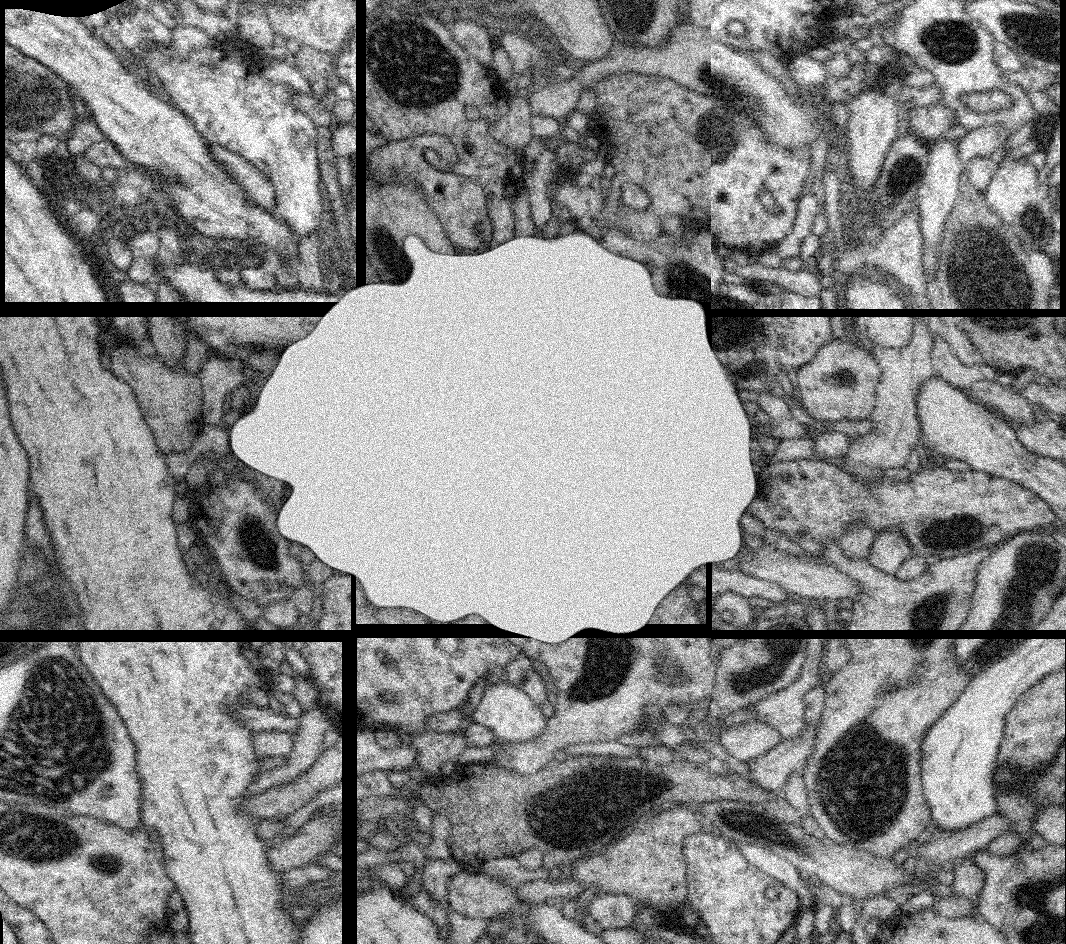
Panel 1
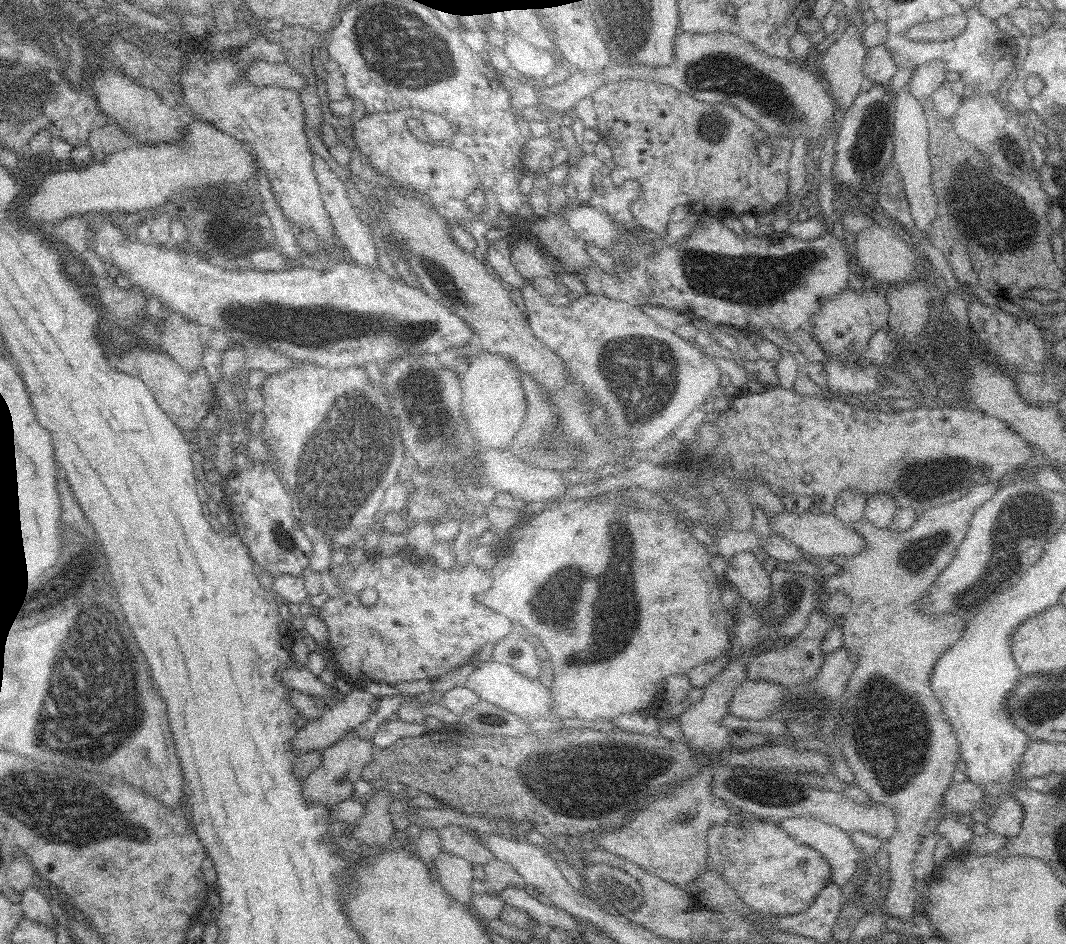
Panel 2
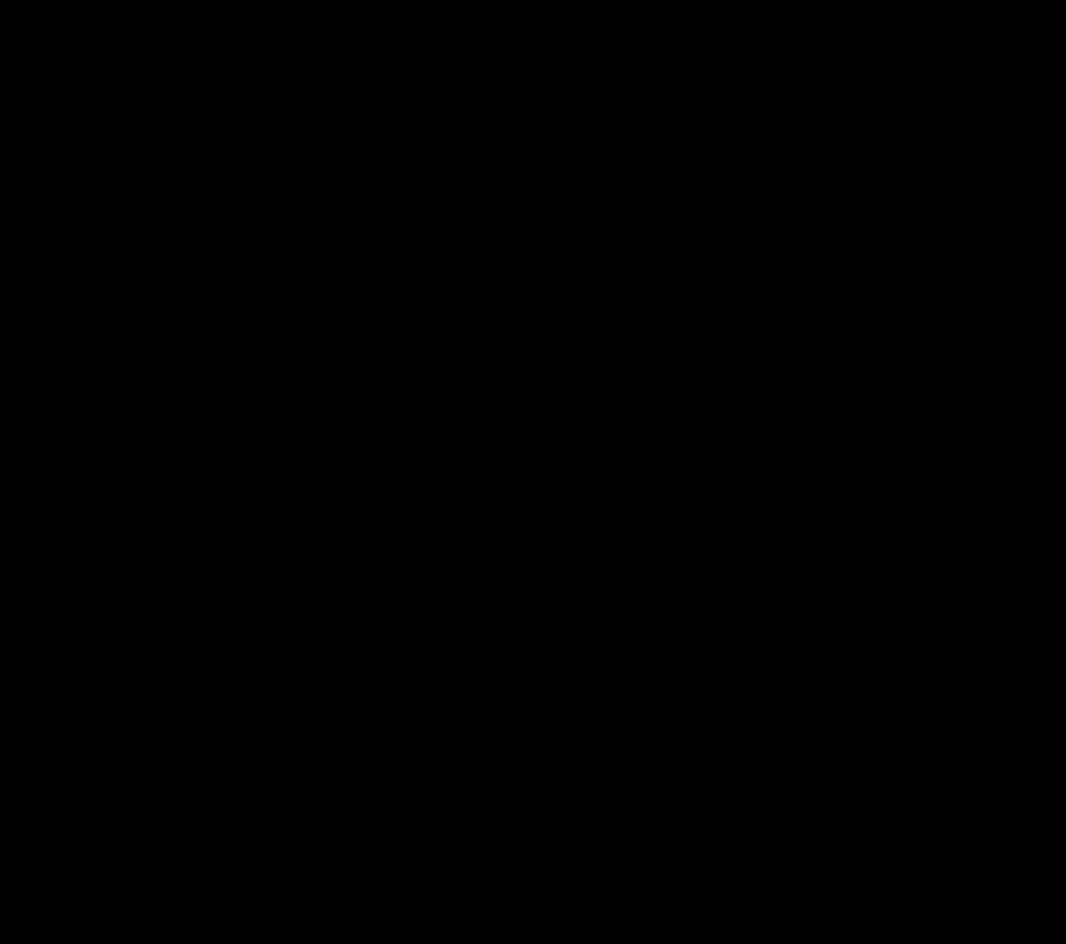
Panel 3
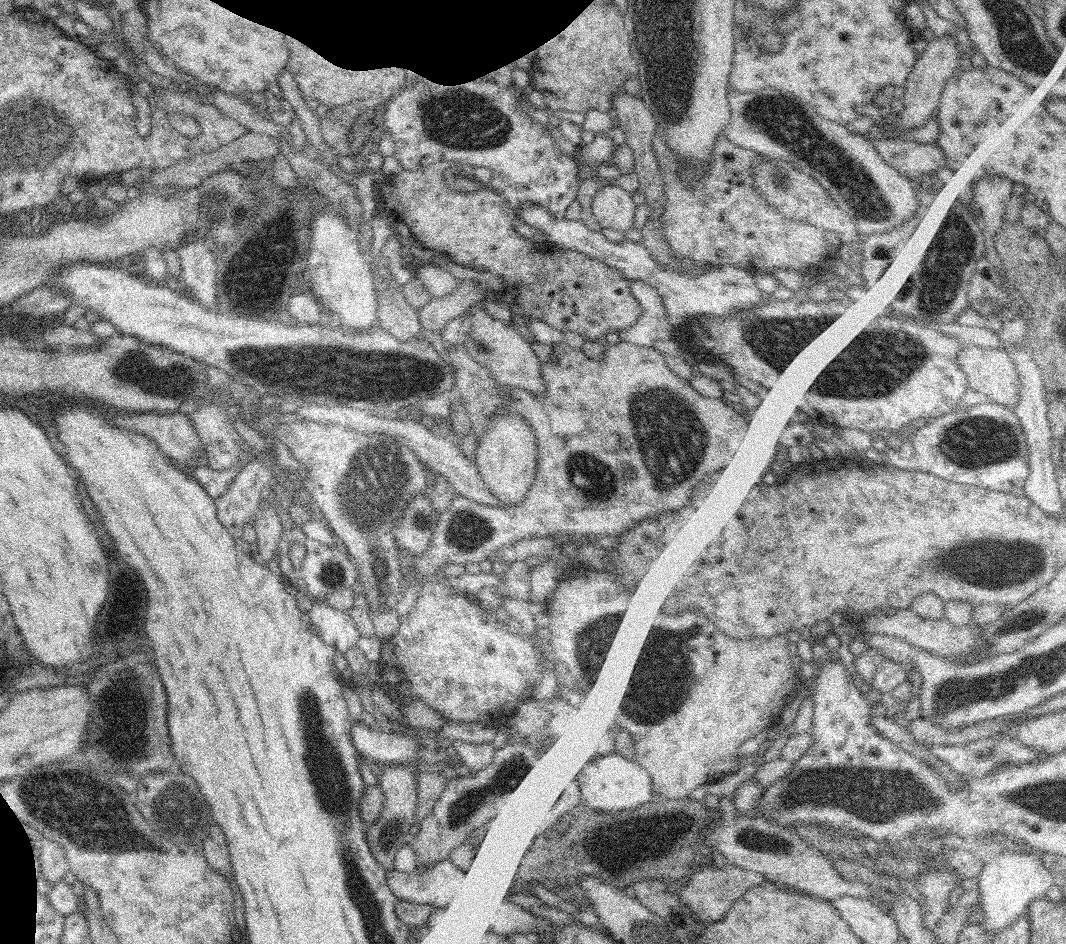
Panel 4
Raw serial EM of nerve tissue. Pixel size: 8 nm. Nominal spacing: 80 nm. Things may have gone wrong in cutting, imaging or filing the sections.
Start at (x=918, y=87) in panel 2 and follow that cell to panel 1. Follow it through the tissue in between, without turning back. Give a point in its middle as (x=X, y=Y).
(x=989, y=140)

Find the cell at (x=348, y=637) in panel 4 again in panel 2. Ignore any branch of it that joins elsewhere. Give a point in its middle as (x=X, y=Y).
(x=291, y=588)

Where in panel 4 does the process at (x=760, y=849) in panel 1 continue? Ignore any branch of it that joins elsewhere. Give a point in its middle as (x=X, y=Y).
(x=879, y=932)

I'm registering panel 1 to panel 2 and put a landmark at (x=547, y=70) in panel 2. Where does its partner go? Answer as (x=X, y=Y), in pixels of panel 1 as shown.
(x=551, y=75)

